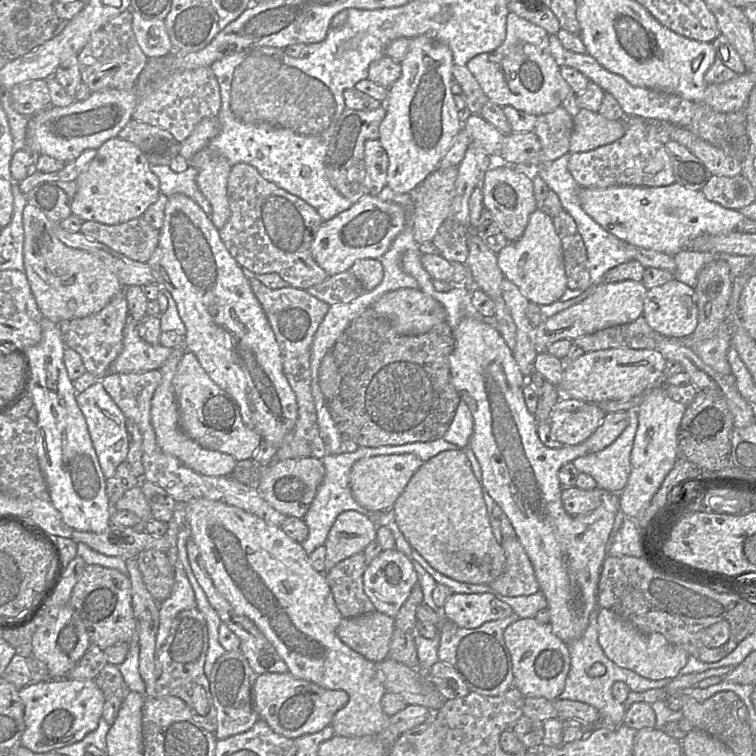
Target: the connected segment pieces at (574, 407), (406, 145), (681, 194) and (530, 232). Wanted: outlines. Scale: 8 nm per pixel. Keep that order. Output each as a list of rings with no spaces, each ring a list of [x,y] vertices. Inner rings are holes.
[[[562,396],[548,420],[551,436],[562,445],[580,444],[597,429],[605,414],[596,403]]]
[[[428,35],[417,36],[411,40],[409,50],[401,61],[401,76],[388,88],[387,97],[384,102],[381,102],[385,107],[386,114],[379,126],[378,140],[389,159],[386,185],[396,194],[411,192],[438,168],[440,161],[463,128],[463,117],[467,114],[458,110],[451,89],[454,61],[450,48],[445,43]]]
[[[676,182],[667,186],[611,186],[604,189],[581,188],[583,210],[607,232],[619,240],[674,256],[701,234],[718,235],[735,231],[744,215],[707,200],[701,191]]]
[[[541,209],[531,214],[522,237],[497,253],[497,263],[504,277],[513,282],[529,302],[539,306],[558,301],[568,288],[561,240],[552,218]]]

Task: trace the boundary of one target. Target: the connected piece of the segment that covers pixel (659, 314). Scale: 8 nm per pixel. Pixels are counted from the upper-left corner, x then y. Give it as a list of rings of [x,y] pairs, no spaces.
[[[673,278],[647,290],[642,316],[654,331],[664,337],[691,335],[698,322],[694,289]]]

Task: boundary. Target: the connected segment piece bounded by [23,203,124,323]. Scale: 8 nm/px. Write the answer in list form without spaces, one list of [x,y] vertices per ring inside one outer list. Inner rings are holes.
[[[27,203],[23,211],[24,273],[42,315],[59,323],[84,318],[102,310],[124,286],[97,256],[68,247],[55,234],[55,224],[38,208]]]

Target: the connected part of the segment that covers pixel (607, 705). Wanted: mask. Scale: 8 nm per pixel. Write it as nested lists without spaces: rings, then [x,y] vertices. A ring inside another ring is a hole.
[[[597,610],[593,611],[589,618],[589,624],[583,634],[576,640],[566,643],[570,654],[570,670],[568,672],[563,692],[558,699],[579,701],[595,707],[600,720],[606,726],[619,726],[623,724],[627,711],[624,703],[617,702],[612,695],[612,685],[617,681],[626,683],[633,692],[643,692],[649,689],[664,688],[673,679],[664,678],[660,680],[651,680],[640,676],[636,672],[621,668],[612,662],[603,652],[598,642],[598,622]],[[595,663],[601,663],[605,667],[605,673],[601,676],[589,676],[589,668]]]

